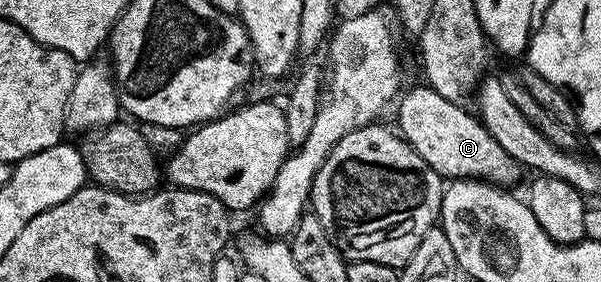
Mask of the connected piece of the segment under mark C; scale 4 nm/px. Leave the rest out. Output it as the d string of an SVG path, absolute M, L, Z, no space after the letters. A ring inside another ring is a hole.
M420 85L413 87L405 96L400 96L397 107L397 123L399 134L406 143L412 145L415 153L431 165L446 180L454 179L483 179L487 183L498 185L513 185L517 183L523 174L520 163L506 153L503 145L487 133L480 120L459 103L447 101L439 93L435 93L432 87Z

